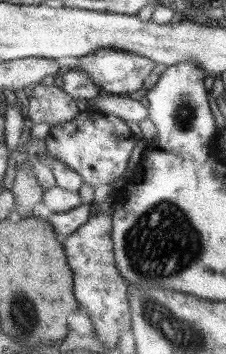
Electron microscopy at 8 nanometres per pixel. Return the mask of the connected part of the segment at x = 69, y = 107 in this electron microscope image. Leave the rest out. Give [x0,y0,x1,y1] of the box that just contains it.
[27,83,79,127]

